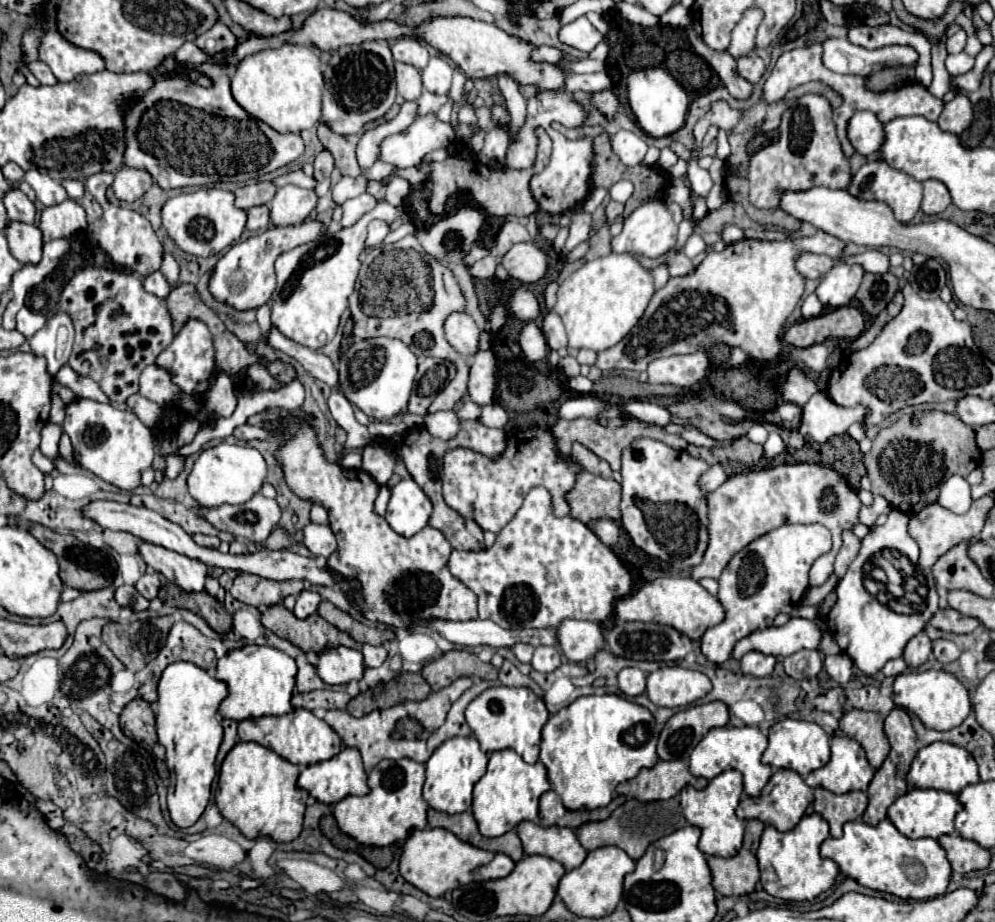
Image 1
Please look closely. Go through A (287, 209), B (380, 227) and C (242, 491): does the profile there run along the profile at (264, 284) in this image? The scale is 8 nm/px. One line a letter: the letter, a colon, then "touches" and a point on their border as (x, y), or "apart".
A: touches (291, 225)
B: apart
C: apart

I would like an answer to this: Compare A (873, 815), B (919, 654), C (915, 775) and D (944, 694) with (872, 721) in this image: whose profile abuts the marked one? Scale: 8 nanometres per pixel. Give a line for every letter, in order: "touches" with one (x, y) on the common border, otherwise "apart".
A: touches (887, 740)
B: apart
C: apart
D: apart

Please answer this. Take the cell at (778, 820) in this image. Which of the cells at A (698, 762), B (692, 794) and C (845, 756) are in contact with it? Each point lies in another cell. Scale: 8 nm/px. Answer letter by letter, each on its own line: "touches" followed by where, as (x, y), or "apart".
A: touches (761, 789)
B: touches (737, 807)
C: touches (807, 784)

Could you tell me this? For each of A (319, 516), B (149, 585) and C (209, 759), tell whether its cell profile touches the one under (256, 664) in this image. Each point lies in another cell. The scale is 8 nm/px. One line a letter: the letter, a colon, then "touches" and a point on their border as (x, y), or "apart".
A: apart
B: apart
C: touches (225, 697)

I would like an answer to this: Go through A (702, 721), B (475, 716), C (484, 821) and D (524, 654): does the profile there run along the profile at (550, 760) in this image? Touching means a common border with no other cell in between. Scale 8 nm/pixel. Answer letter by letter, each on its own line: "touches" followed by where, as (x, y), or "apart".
A: touches (657, 744)
B: touches (540, 735)
C: touches (547, 772)
D: apart

